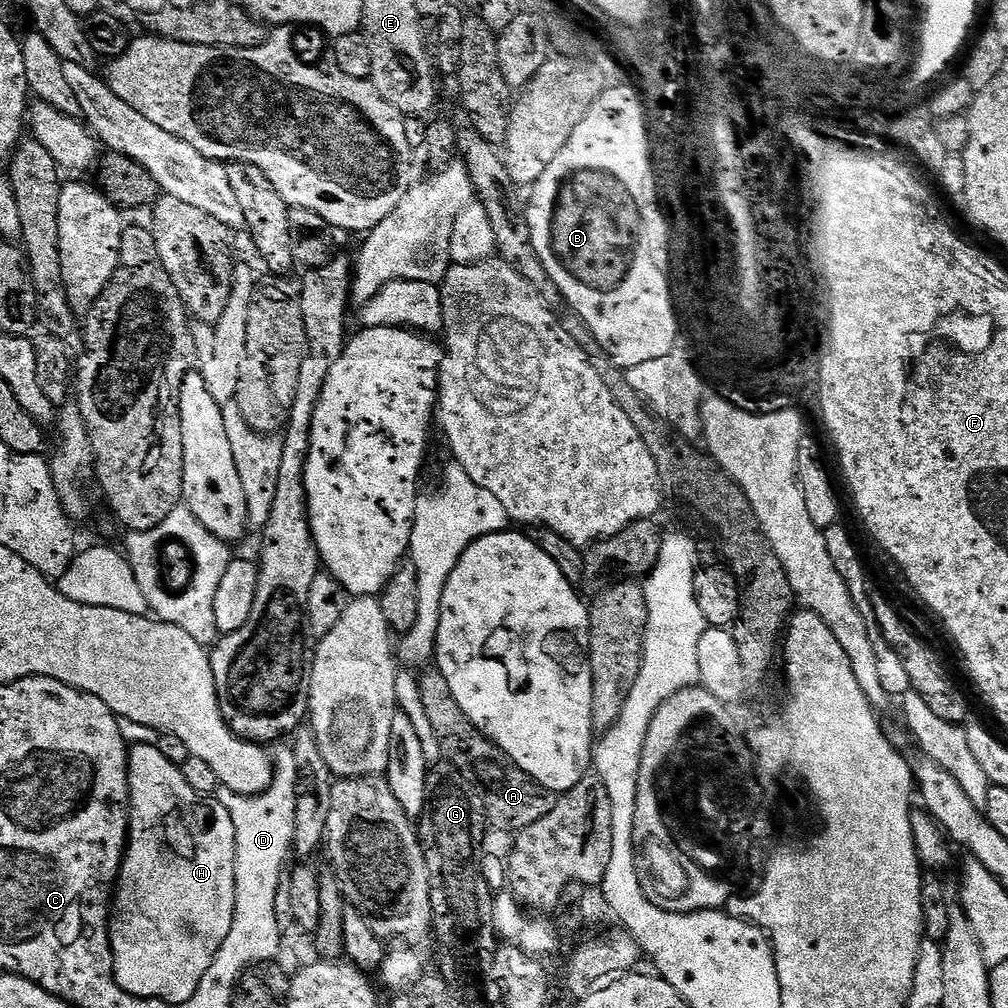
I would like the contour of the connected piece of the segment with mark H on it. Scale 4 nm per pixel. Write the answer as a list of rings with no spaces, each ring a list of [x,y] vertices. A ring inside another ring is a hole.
[[[155,743],[131,745],[128,753],[128,792],[130,799],[130,821],[128,847],[124,849],[124,861],[120,867],[120,876],[116,879],[114,899],[110,905],[110,919],[108,922],[108,937],[112,943],[112,957],[114,958],[114,974],[118,986],[135,996],[142,998],[158,998],[170,1006],[178,1006],[190,998],[198,990],[206,970],[210,970],[210,962],[222,950],[222,942],[226,942],[226,934],[230,934],[230,926],[234,922],[234,906],[236,905],[236,879],[234,866],[236,865],[236,831],[234,818],[230,810],[218,798],[201,796],[196,793],[190,783],[183,777],[183,770],[162,754]]]

